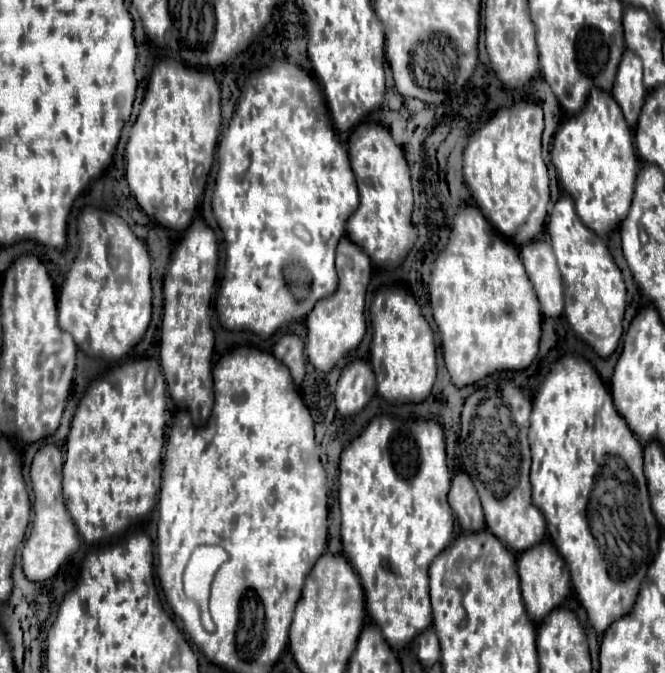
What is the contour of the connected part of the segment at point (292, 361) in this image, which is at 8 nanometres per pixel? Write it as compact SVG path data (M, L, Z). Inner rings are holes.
M296 335L280 337L280 341L274 345L274 357L288 367L294 383L300 385L306 375L306 357L302 339Z

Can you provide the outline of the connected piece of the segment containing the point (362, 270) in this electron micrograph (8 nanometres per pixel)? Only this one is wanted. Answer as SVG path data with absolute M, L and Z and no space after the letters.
M348 237L338 243L336 249L336 271L338 271L338 291L326 299L320 299L312 313L306 319L308 335L306 335L306 355L314 369L330 373L344 357L348 357L366 335L366 289L372 275L372 265L360 247L352 247Z

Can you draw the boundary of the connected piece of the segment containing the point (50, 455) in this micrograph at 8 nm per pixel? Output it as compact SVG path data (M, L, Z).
M44 445L32 461L30 469L32 491L34 491L34 521L30 537L22 547L22 567L24 575L30 581L46 581L52 579L62 563L80 547L80 537L76 535L76 527L64 507L64 497L60 495L62 483L62 451L56 445Z

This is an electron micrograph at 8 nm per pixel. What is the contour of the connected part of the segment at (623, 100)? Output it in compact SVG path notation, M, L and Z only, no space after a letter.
M626 49L622 63L618 67L612 97L620 105L630 129L636 127L638 115L640 115L640 109L644 105L644 97L646 97L644 83L640 83L640 79L642 79L640 59L636 59L636 55L632 55L632 51Z

